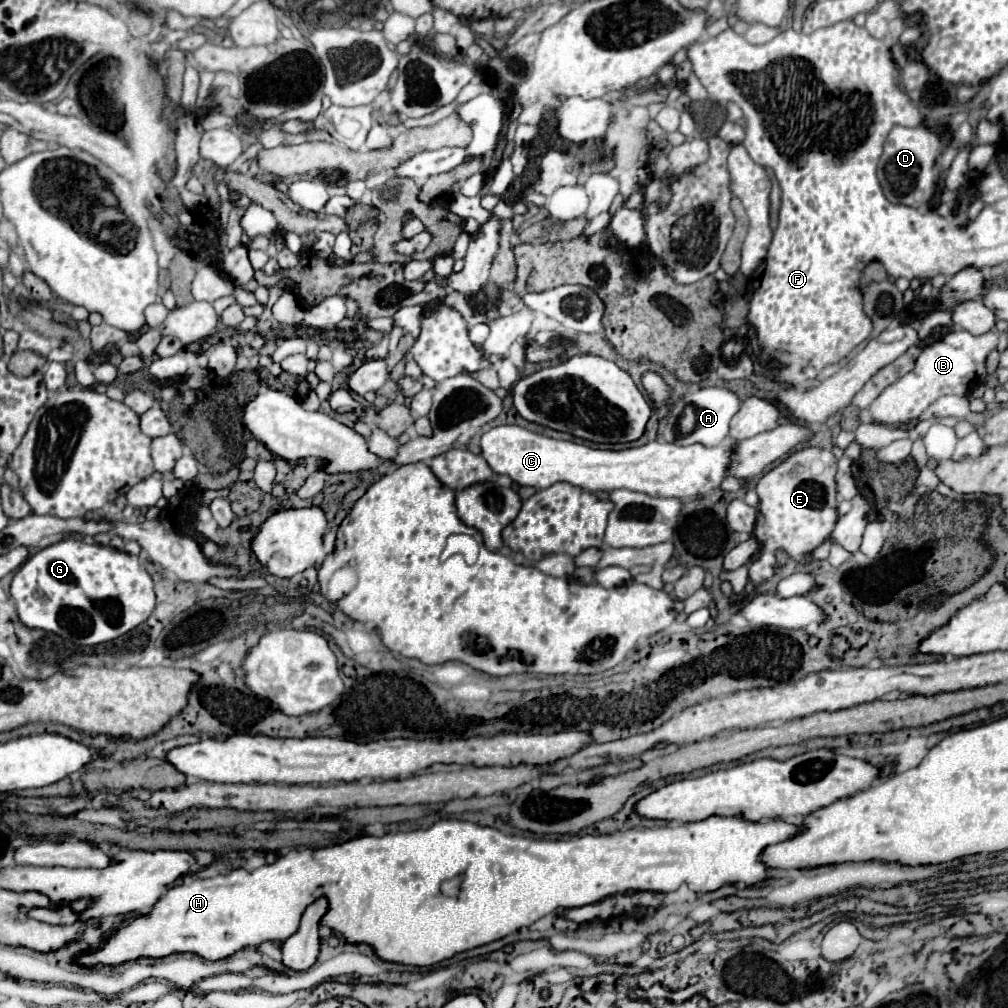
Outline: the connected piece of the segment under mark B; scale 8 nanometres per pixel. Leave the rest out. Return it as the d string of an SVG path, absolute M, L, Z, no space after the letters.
M960 330L960 332L948 332L938 342L926 346L916 360L914 370L908 372L906 376L902 376L896 384L888 386L870 404L870 414L872 414L874 422L886 424L886 426L900 426L912 418L918 418L940 396L970 394L972 388L978 386L978 380L984 376L986 356L992 350L996 350L996 344L998 344L998 336L994 334L994 330L990 330L982 336L972 336L970 332Z

